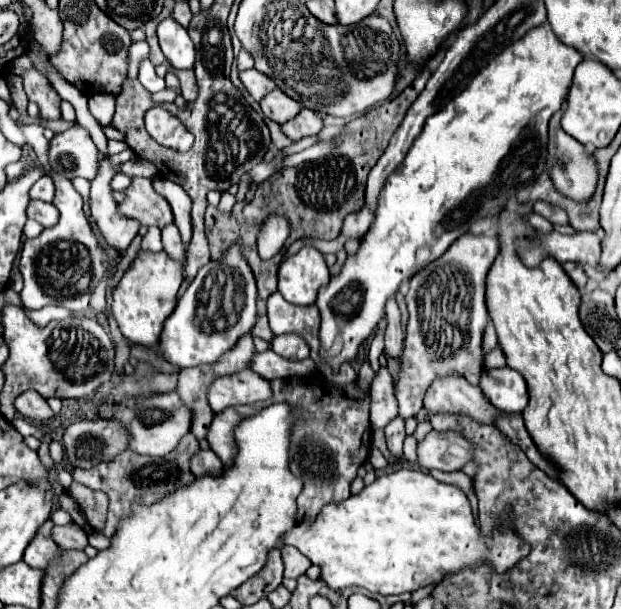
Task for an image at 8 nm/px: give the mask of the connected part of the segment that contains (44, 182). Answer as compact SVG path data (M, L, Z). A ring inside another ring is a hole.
M42 176L32 188L30 188L30 198L32 200L44 200L52 202L54 200L54 182L50 176Z

